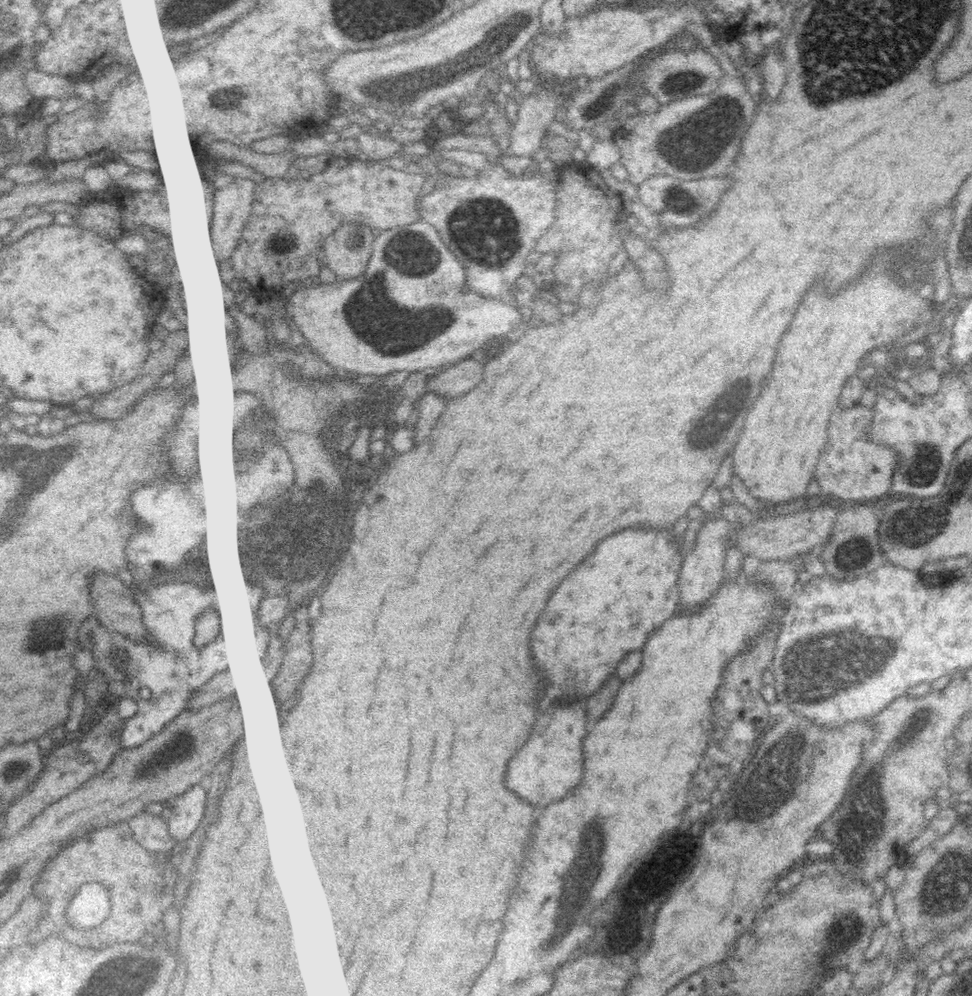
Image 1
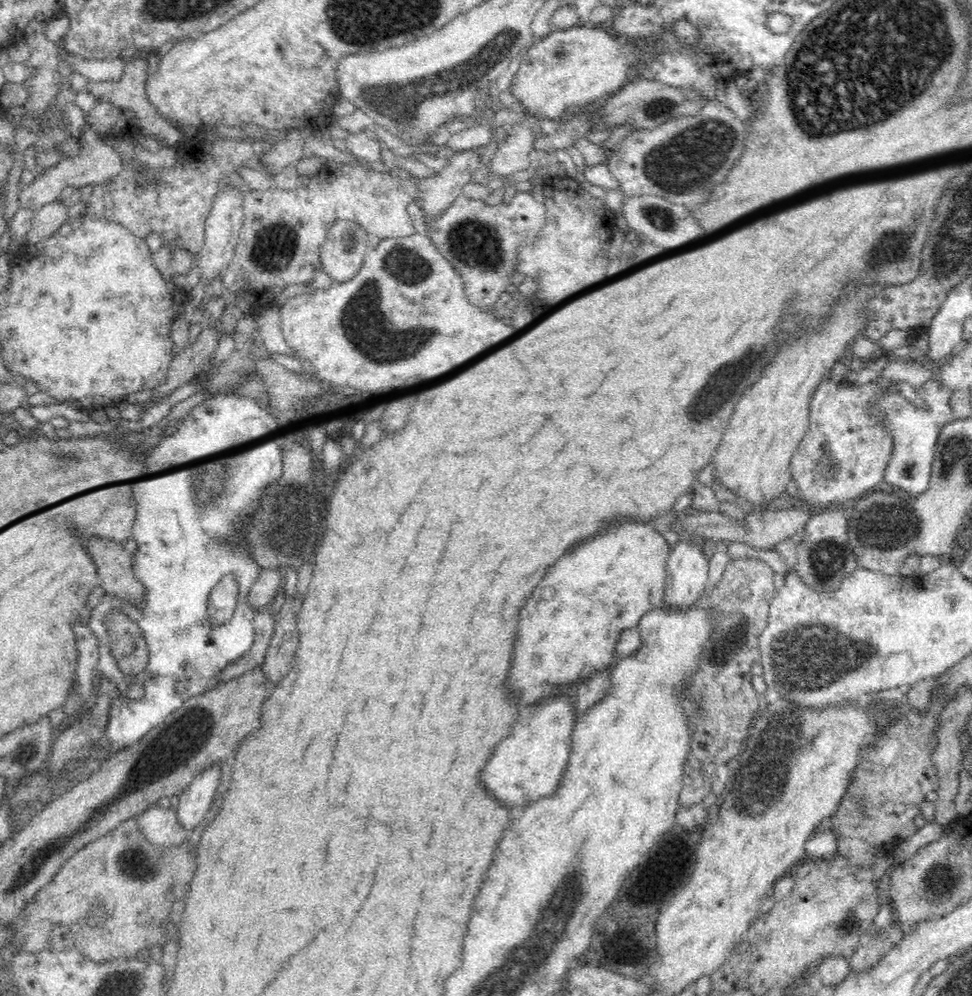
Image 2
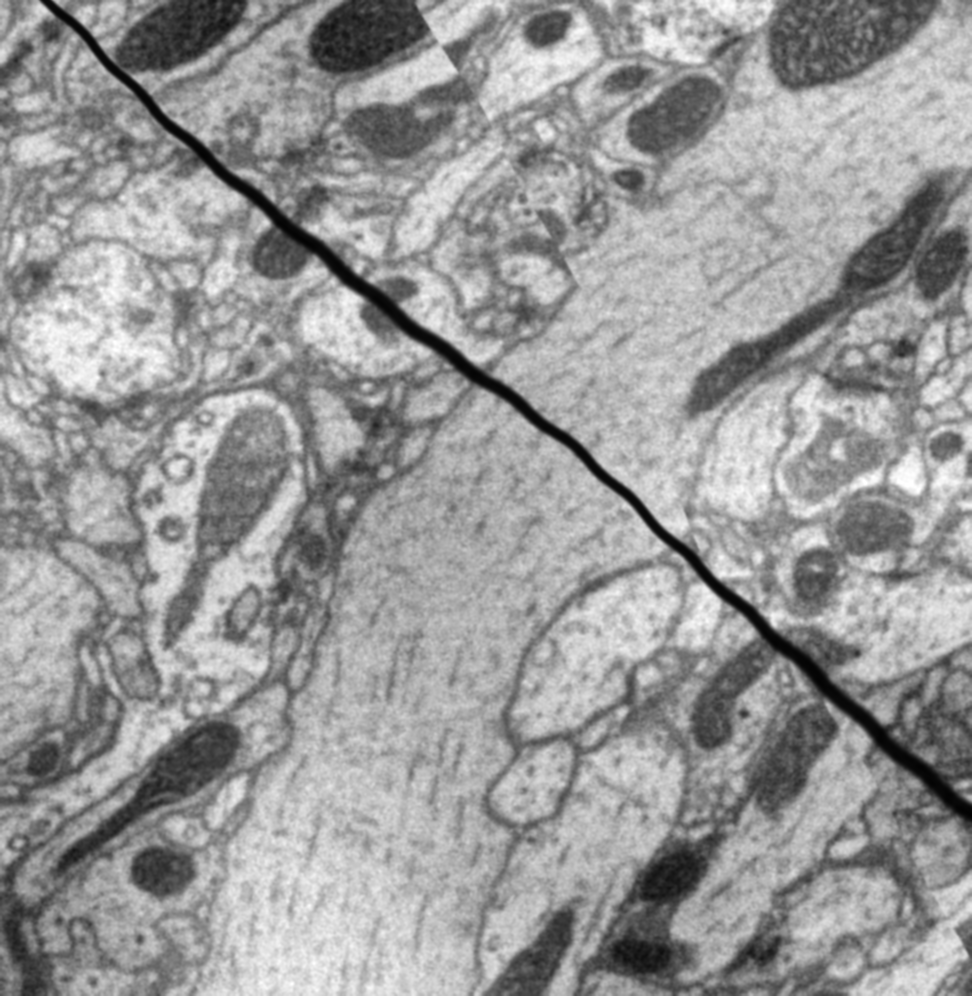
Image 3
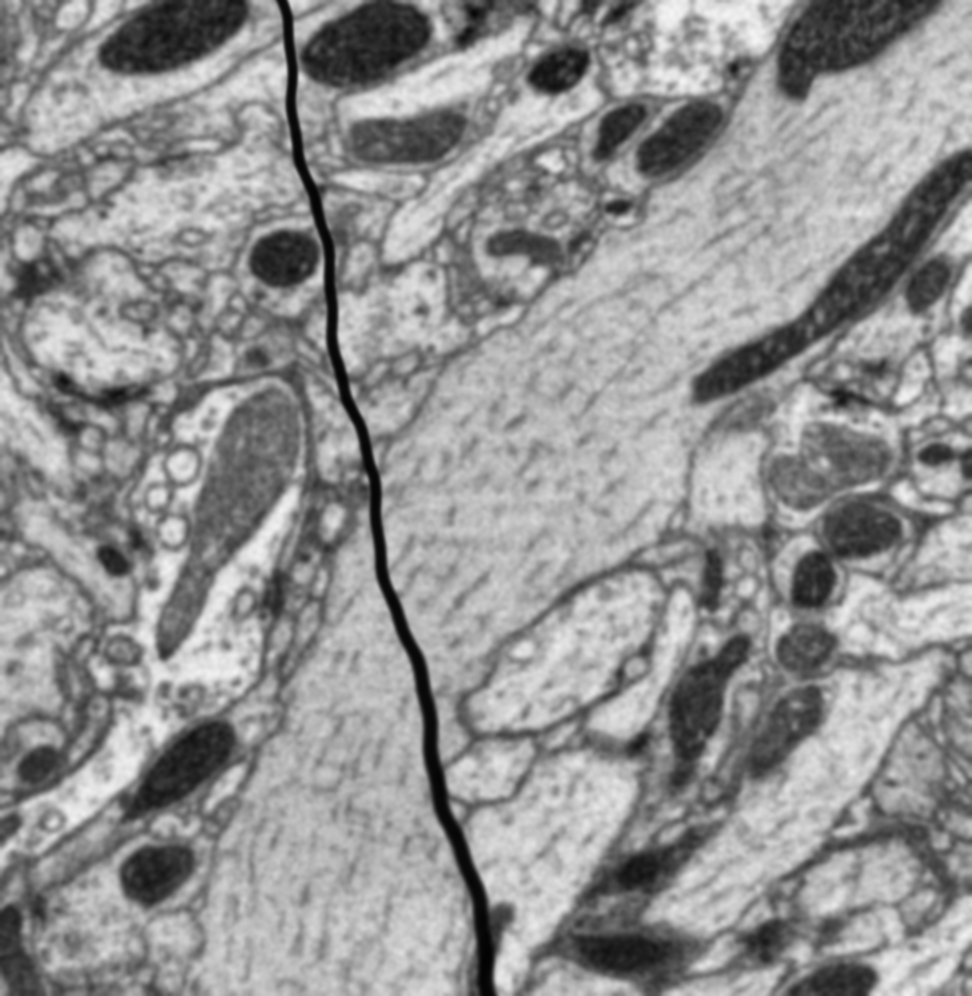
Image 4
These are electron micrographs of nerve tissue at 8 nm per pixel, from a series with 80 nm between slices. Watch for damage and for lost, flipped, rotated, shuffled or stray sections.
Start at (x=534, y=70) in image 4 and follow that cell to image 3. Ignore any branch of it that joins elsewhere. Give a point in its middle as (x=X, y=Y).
(x=551, y=45)

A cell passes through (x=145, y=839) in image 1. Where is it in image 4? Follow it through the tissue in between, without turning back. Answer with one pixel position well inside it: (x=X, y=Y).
(x=166, y=825)

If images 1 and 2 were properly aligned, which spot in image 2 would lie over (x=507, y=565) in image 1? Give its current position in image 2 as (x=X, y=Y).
(x=498, y=543)

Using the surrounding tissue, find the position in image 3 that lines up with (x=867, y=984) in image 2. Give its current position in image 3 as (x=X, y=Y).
(x=885, y=991)

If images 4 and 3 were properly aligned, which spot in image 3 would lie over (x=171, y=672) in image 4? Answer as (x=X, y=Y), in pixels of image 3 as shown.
(x=175, y=664)

